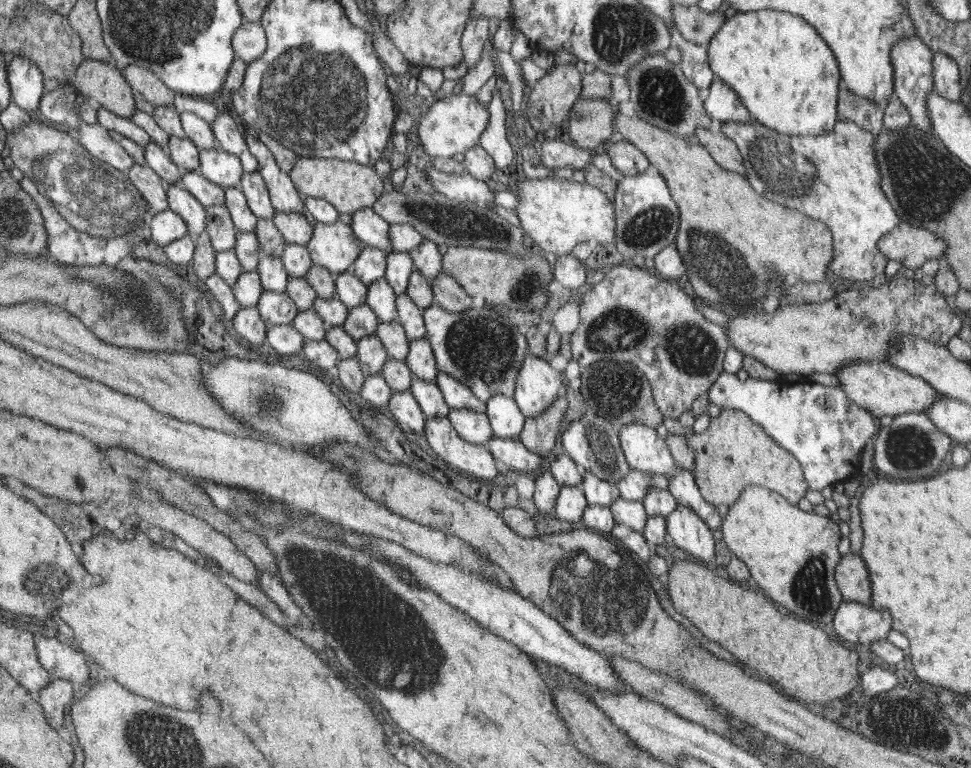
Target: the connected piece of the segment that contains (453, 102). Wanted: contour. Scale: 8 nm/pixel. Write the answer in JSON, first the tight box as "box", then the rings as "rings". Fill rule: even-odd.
{"box":[416,94,490,159],"rings":[[[453,94],[435,102],[425,116],[416,121],[418,142],[433,159],[465,154],[479,145],[480,136],[486,131],[490,118],[489,110],[476,100],[475,95]]]}

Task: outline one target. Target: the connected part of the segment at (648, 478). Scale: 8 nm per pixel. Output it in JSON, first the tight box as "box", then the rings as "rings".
{"box":[617,469,669,501],"rings":[[[631,469],[617,484],[619,496],[626,500],[642,501],[650,487],[667,489],[669,479],[666,475]]]}

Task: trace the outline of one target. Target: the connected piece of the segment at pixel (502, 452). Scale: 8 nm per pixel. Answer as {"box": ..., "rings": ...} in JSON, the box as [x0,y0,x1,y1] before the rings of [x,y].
{"box":[486,436,542,476],"rings":[[[493,436],[486,447],[496,460],[504,462],[506,471],[510,476],[538,470],[542,464],[542,456],[528,450],[519,437],[503,439]]]}

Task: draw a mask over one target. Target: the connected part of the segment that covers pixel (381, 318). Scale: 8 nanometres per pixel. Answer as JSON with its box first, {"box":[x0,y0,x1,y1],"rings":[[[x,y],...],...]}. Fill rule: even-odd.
{"box":[367,277,397,322],"rings":[[[382,277],[367,286],[367,305],[378,317],[378,322],[390,322],[397,318],[397,295],[390,283]]]}

